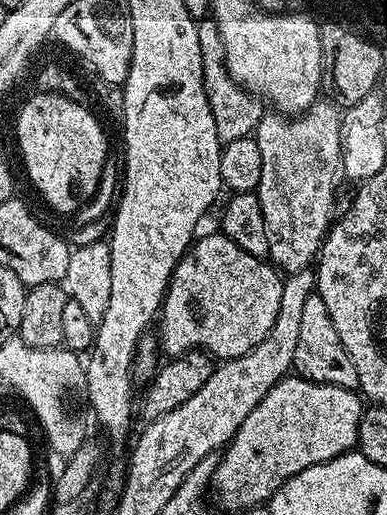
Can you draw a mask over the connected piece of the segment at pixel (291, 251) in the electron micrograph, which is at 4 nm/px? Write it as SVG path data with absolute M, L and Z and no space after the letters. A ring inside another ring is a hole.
M318 99L307 111L292 118L267 112L253 135L262 157L262 173L255 191L259 206L263 206L263 222L267 222L268 259L285 274L304 272L318 259L335 220L333 195L337 192L337 171L343 168L343 112L333 104Z

